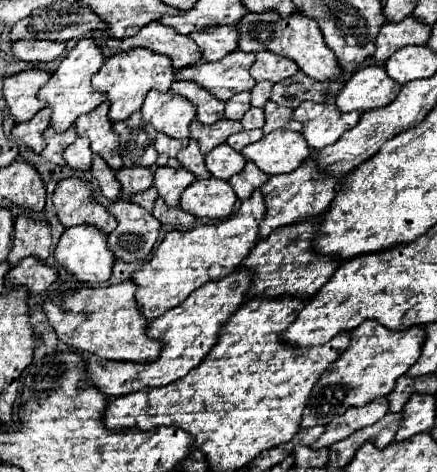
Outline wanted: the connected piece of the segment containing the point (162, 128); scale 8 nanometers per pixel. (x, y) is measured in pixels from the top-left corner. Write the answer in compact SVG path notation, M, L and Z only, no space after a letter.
M151 90L141 106L143 122L171 138L189 138L189 124L195 118L195 106L181 96L159 94Z

